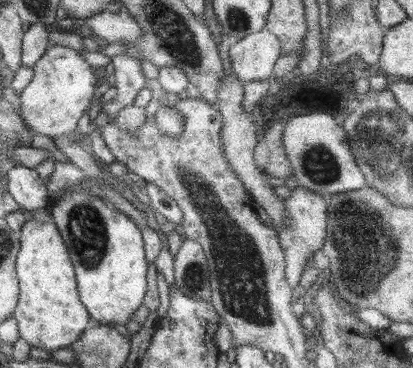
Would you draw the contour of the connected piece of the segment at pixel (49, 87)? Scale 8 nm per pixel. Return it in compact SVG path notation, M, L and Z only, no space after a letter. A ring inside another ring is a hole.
M31 24L29 29L25 31L22 40L22 65L31 67L34 71L34 76L31 82L20 93L22 119L25 119L24 124L33 129L36 133L47 135L47 137L55 138L61 136L69 136L76 131L77 121L81 119L81 115L89 106L96 100L95 88L101 81L99 74L93 73L93 68L81 57L79 52L72 48L63 45L49 45L47 26L43 24Z

